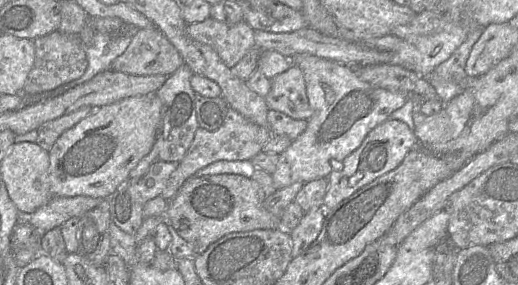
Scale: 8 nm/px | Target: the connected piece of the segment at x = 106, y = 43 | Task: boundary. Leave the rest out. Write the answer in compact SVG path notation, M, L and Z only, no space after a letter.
M96 33L93 44L88 47L84 46L88 61L84 74L80 78L52 91L42 93L38 96L28 96L30 97L29 104L63 94L66 90L91 80L98 73L111 69L113 61L127 49L131 39L131 35L110 37L106 34Z

